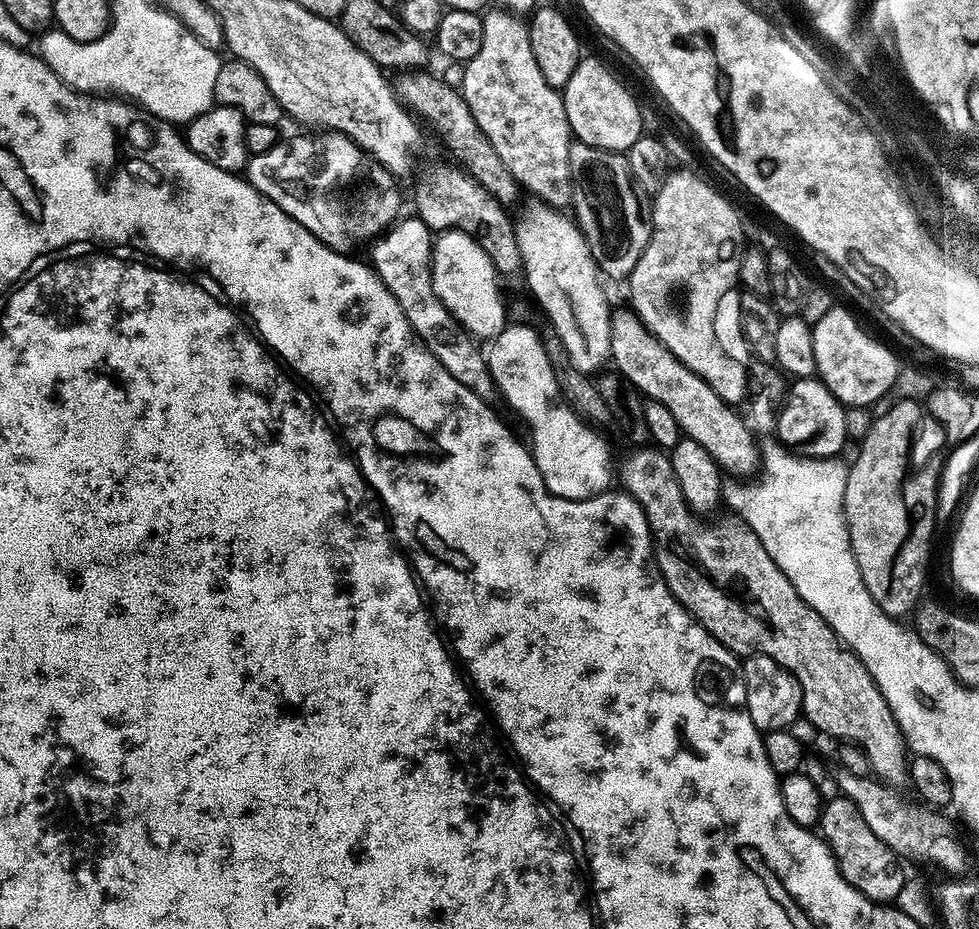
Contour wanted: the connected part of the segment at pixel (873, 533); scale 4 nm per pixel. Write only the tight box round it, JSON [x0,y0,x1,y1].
[844,401,925,618]

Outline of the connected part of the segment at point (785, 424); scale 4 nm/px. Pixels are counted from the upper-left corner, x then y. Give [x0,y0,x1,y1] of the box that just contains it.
[775,379,848,457]

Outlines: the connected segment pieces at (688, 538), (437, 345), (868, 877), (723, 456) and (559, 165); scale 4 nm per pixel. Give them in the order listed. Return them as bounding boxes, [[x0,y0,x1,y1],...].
[[618,446,905,785],[370,218,494,398],[819,795,906,904],[612,309,762,478],[458,49,575,210]]

